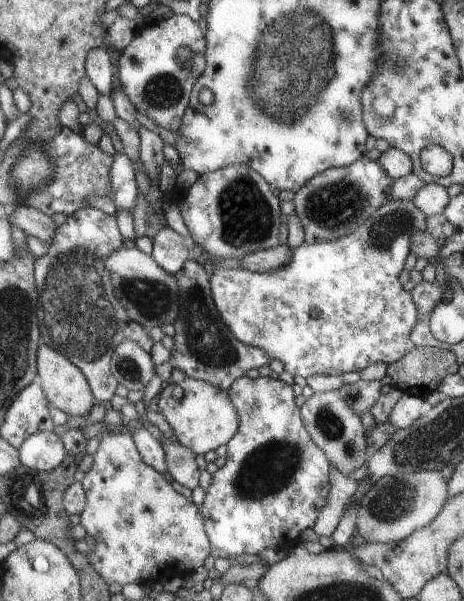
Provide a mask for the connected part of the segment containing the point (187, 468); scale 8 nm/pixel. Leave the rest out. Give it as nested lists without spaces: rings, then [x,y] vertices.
[[[163,434],[161,446],[164,450],[167,473],[183,487],[192,491],[199,487],[201,472],[197,465],[196,455],[177,440],[172,441]]]

